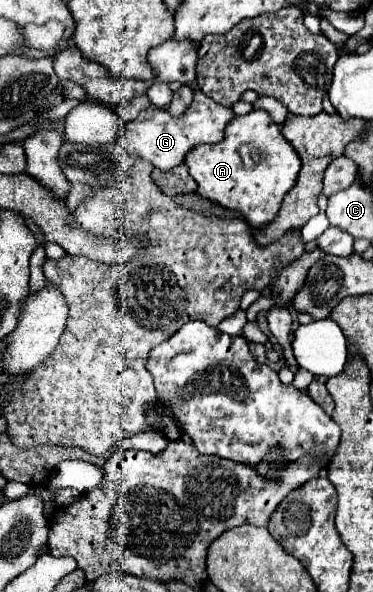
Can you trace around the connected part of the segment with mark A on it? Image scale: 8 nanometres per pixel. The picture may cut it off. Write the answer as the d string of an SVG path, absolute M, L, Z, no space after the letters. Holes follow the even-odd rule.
M251 110L249 114L235 116L227 124L221 142L193 148L187 154L185 164L197 182L197 194L227 210L241 212L253 228L267 226L277 216L283 196L293 188L301 168L299 154L287 144L281 128L271 122L265 110ZM253 149L261 150L258 162L251 156Z

